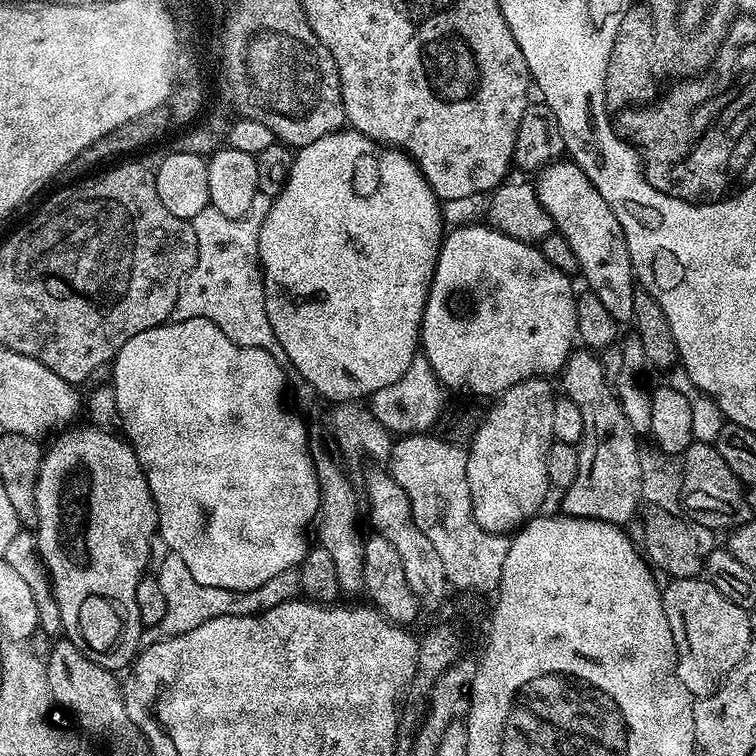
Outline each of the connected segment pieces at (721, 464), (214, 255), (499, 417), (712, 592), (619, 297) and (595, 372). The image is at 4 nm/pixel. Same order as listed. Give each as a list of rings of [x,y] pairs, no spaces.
[[[695,441],[682,454],[683,460],[682,508],[693,525],[701,529],[704,527],[731,530],[753,519],[754,513],[748,505],[746,485],[736,477],[734,470],[730,470],[730,466],[726,466],[726,461],[722,454],[718,454],[715,444]]]
[[[256,192],[250,210],[246,210],[242,218],[226,218],[226,214],[209,206],[191,220],[198,238],[198,258],[180,286],[174,316],[178,320],[206,318],[214,322],[230,342],[261,348],[284,362],[286,350],[282,350],[278,338],[274,338],[270,318],[266,318],[264,274],[258,254],[258,234],[272,202],[273,197]]]
[[[544,378],[523,380],[499,393],[491,401],[483,420],[479,421],[472,445],[467,445],[467,478],[472,495],[472,509],[476,520],[487,532],[512,534],[528,523],[543,509],[544,499],[550,490],[546,474],[546,454],[552,445],[554,430],[554,406],[557,393],[552,393],[549,381]]]
[[[707,578],[669,579],[667,583],[662,588],[662,606],[666,610],[666,622],[670,622],[670,634],[674,634],[676,673],[692,697],[710,696],[753,644],[754,629],[750,626],[750,618],[745,609],[734,606],[734,602],[730,602],[730,598],[726,598],[726,594],[722,594]]]
[[[561,158],[540,169],[534,187],[542,206],[552,218],[555,231],[570,242],[570,250],[574,250],[574,256],[578,258],[579,275],[584,276],[588,283],[585,284],[587,291],[594,293],[602,306],[606,306],[610,318],[614,318],[617,325],[627,325],[634,314],[634,294],[638,288],[634,283],[624,227],[618,218],[614,218],[614,210],[610,210],[606,198],[594,190],[590,178],[586,178],[583,170],[568,158]]]
[[[576,350],[568,357],[562,369],[564,376],[563,395],[577,404],[582,414],[585,429],[579,442],[578,474],[569,488],[563,489],[562,512],[566,516],[581,516],[591,520],[601,520],[611,524],[628,526],[632,519],[637,519],[642,508],[643,459],[640,448],[636,445],[637,433],[632,431],[626,414],[616,398],[613,381],[604,370],[601,357],[592,350]]]

